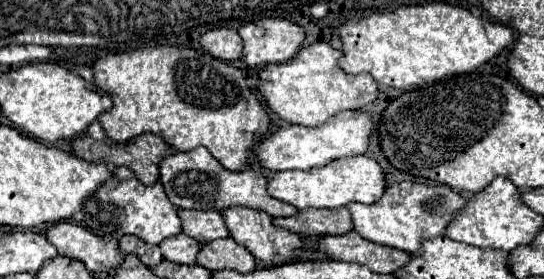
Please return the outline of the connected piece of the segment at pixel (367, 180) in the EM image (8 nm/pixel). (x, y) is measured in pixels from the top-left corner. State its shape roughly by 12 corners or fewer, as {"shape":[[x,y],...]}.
{"shape":[[357,155],[325,167],[273,173],[267,193],[297,209],[375,203],[377,161]]}

